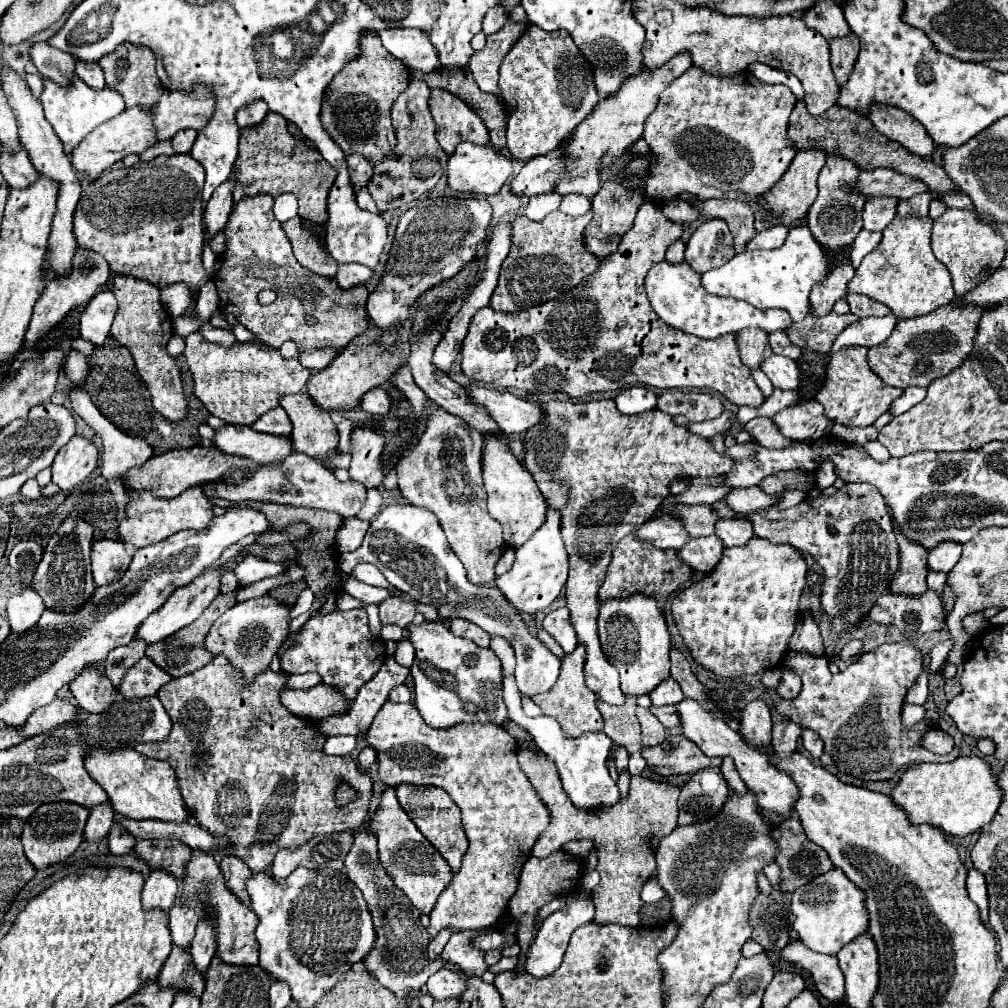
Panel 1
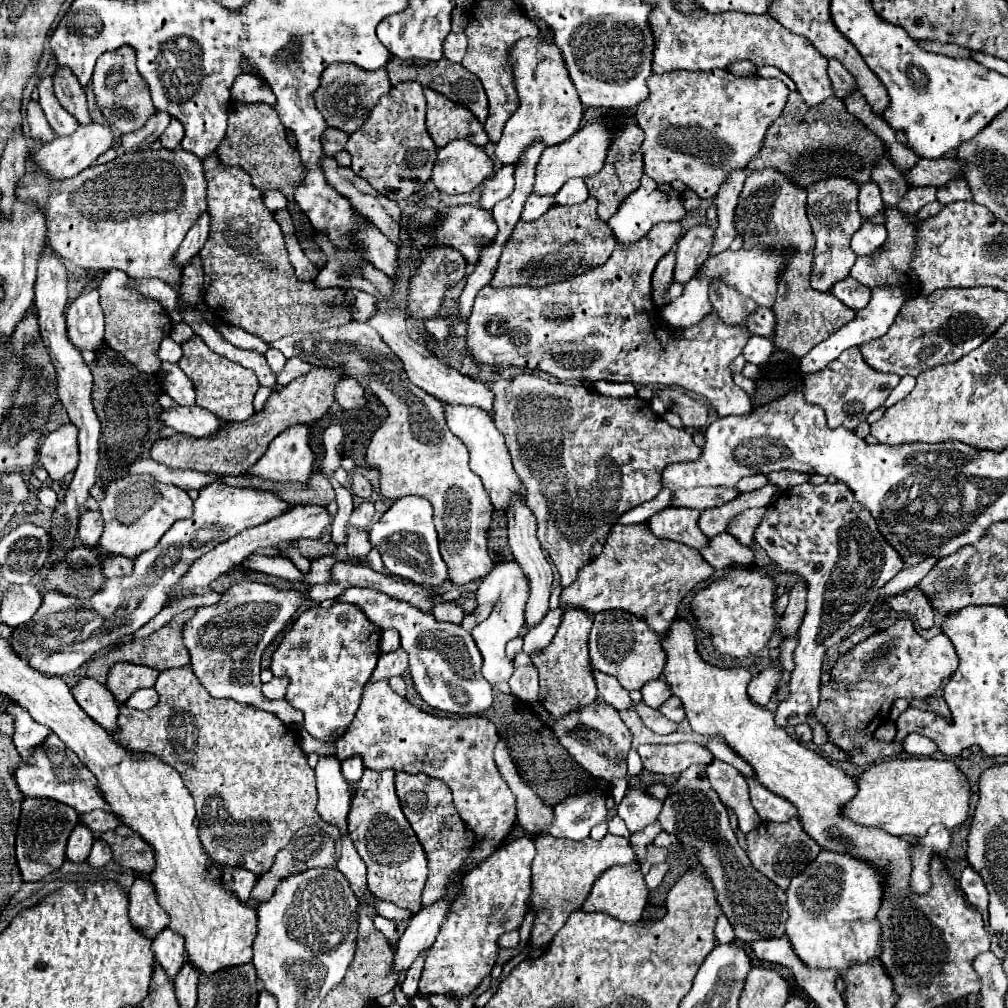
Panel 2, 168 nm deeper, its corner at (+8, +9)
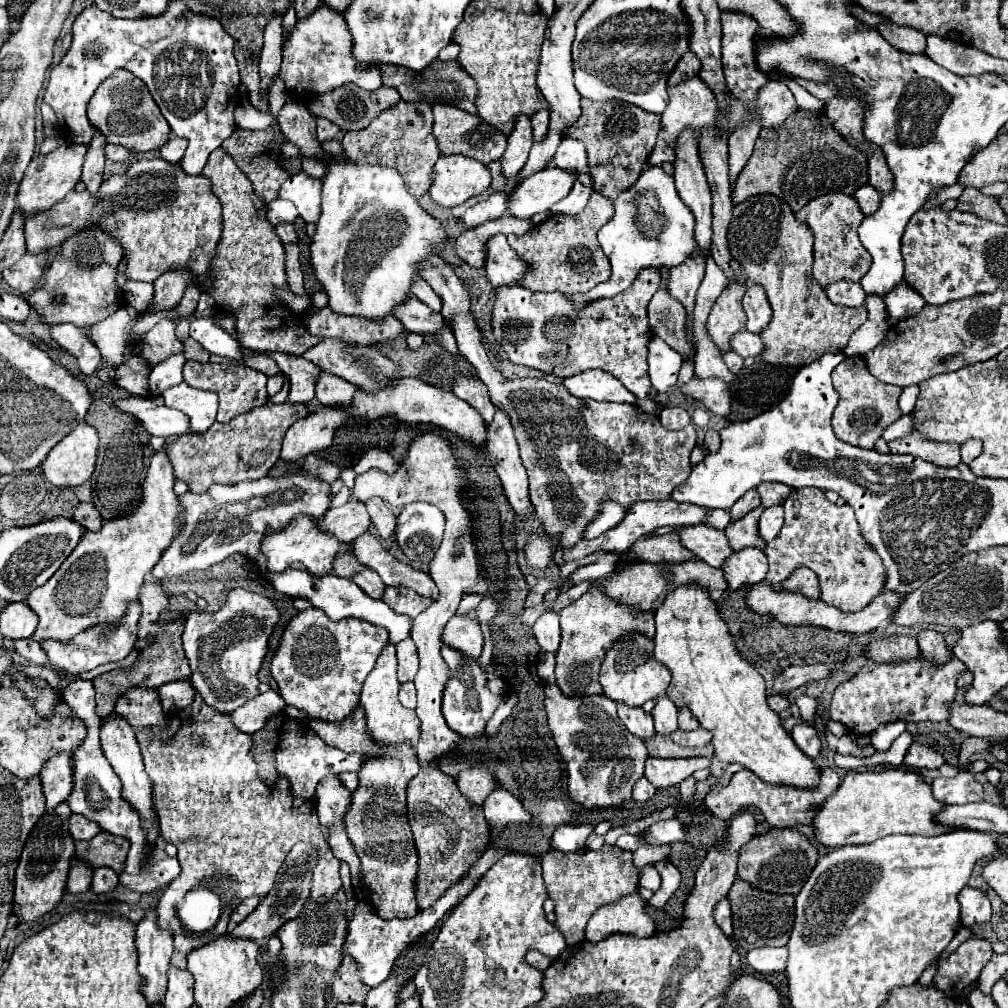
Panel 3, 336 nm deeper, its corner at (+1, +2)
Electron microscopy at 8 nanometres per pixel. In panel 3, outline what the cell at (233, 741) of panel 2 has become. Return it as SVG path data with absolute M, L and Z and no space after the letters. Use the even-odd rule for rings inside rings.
M195 692L195 700L187 708L169 714L165 728L143 728L137 732L137 740L139 740L141 754L143 754L145 772L149 774L151 784L153 784L153 808L157 810L157 816L161 822L161 836L167 842L177 844L179 848L177 860L181 864L181 874L167 886L167 890L163 892L157 904L159 926L171 928L173 938L175 938L175 950L173 950L171 964L185 968L187 966L185 956L187 952L191 952L191 948L199 948L211 942L213 938L217 938L219 934L225 934L231 910L235 910L235 906L243 898L251 894L267 896L267 892L275 884L279 866L283 864L291 846L297 842L309 840L311 844L319 848L321 860L329 860L329 870L315 870L313 892L309 900L317 900L321 896L335 896L335 892L341 888L341 878L339 878L341 860L333 856L331 846L321 832L321 824L315 814L315 804L309 800L309 802L303 802L301 806L293 806L295 798L291 792L291 782L287 778L277 778L273 786L259 780L257 762L253 760L253 736L237 730L231 722L231 714L223 714L211 708ZM199 886L217 892L221 898L221 906L223 906L219 922L215 924L213 930L205 934L189 932L177 916L177 904L181 902L181 898L187 894L187 890L199 888Z

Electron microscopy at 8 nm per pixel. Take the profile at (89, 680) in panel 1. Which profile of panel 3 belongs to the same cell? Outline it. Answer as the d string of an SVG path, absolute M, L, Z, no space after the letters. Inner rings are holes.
M119 714L107 716L107 718L101 720L101 748L103 748L103 754L105 754L107 762L111 764L111 768L115 770L115 774L121 778L123 798L143 818L143 830L147 834L147 840L149 842L155 842L159 838L159 828L155 828L155 822L159 818L157 818L157 814L155 814L155 810L151 806L151 782L149 782L147 772L143 768L143 760L141 760L141 752L139 752L137 738L135 738L135 730L131 730L129 722L123 720Z

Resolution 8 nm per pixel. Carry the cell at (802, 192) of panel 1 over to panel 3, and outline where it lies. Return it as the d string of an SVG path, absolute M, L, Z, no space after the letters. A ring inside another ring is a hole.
M759 194L739 202L729 226L731 256L741 262L745 274L761 284L771 302L773 318L761 338L767 346L763 360L779 366L807 366L827 352L841 352L851 334L867 320L865 306L849 308L833 304L813 280L813 234L795 218L789 204L773 194Z

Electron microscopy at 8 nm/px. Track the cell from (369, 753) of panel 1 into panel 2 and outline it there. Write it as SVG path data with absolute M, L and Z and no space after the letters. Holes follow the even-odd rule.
M350 757L350 759L342 761L342 773L344 773L344 779L348 783L356 783L362 777L364 769L366 767L364 767L364 763L362 763L360 757Z

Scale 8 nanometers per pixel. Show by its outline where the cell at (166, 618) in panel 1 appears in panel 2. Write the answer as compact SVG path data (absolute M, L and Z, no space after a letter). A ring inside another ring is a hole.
M296 505L292 507L292 511L264 523L264 525L258 525L258 527L252 527L248 531L242 531L240 535L216 545L212 551L208 551L206 555L202 555L200 559L196 559L188 573L180 579L178 587L174 589L178 595L186 597L188 591L194 593L196 587L204 587L208 589L212 581L216 581L220 575L228 573L232 567L236 567L238 563L242 563L248 555L252 555L256 549L260 547L278 547L282 541L294 541L294 539L320 539L324 535L324 531L332 525L332 517L328 513L326 507L320 507L320 505Z

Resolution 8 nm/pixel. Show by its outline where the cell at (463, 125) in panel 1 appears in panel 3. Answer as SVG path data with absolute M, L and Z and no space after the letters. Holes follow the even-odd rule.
M435 104L433 114L435 114L433 134L439 142L441 154L445 154L445 156L463 154L463 156L471 156L483 164L489 164L493 160L499 160L507 148L507 138L503 134L499 134L493 126L487 126L487 122L483 122L483 118L479 118L479 116L473 116L461 108L447 106L447 104Z

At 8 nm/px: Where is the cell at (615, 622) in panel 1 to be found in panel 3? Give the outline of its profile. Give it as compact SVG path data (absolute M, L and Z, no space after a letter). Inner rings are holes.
M629 632L619 640L615 640L611 648L605 652L605 658L601 662L599 682L607 698L621 700L631 706L641 706L643 702L665 694L667 686L671 684L671 672L667 670L665 664L655 660L653 638L647 638L641 632Z

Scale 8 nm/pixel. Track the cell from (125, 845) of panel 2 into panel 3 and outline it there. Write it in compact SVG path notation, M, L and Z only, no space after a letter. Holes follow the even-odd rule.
M99 832L95 838L87 842L75 842L75 858L87 860L93 868L109 866L117 874L125 870L127 850L129 850L127 838L113 836L107 832Z

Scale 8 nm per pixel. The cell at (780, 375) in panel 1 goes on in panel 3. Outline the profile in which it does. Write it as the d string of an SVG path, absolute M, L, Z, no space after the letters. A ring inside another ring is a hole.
M743 330L743 334L735 334L735 338L731 342L731 348L735 352L739 352L743 358L749 358L749 356L759 358L763 354L763 350L765 350L765 344L763 344L761 336Z

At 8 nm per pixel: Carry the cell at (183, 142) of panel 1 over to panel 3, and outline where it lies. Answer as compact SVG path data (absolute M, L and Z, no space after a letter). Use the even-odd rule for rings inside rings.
M171 136L171 138L161 146L159 152L161 152L161 158L163 158L163 160L177 164L177 162L183 158L185 150L187 150L187 140L185 140L185 138L179 138L179 136Z

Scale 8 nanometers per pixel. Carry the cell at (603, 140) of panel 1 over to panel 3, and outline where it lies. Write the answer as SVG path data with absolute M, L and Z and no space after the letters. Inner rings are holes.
M549 164L519 184L519 188L511 194L509 212L515 218L531 218L539 212L551 210L553 204L571 192L577 178L575 170L563 170Z

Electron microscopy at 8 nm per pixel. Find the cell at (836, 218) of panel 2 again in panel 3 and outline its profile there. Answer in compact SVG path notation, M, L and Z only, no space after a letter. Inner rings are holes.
M825 194L823 198L811 200L797 212L801 222L807 222L815 234L815 262L813 262L813 278L821 288L827 288L839 280L859 282L867 270L871 268L871 256L863 248L857 228L865 218L857 200L847 194Z

